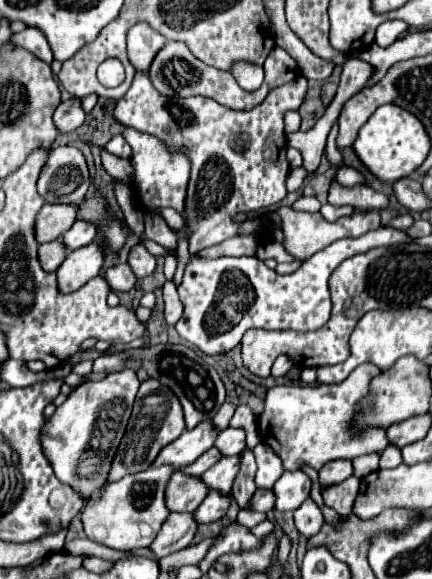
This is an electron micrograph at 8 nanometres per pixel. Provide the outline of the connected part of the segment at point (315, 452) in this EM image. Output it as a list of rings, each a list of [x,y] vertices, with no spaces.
[[[363,363],[342,383],[270,387],[264,397],[264,411],[258,417],[258,433],[262,443],[272,447],[282,459],[284,471],[298,471],[304,465],[320,471],[328,461],[354,459],[386,449],[386,431],[368,429],[358,435],[348,431],[356,401],[368,393],[370,379],[380,373],[381,370],[375,365]]]

